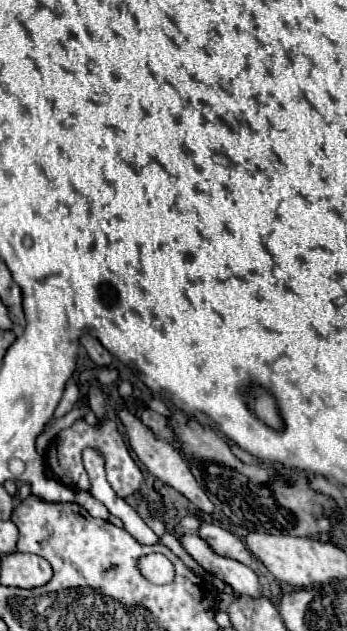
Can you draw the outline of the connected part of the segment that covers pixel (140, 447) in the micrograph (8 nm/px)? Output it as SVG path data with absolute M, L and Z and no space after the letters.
M126 408L120 410L120 420L122 420L122 424L124 424L126 432L128 432L128 440L130 440L132 450L136 452L136 456L140 458L140 462L148 468L148 472L154 474L154 476L156 476L158 480L162 480L164 484L168 484L168 486L172 486L174 490L178 490L180 494L184 494L198 510L212 514L212 512L214 512L214 504L208 500L208 496L204 494L204 490L200 490L198 482L194 480L194 476L192 476L188 464L184 462L184 458L180 456L180 452L176 452L172 444L168 444L168 442L156 438L156 436L152 434L152 430L146 428L146 426L144 426L136 416L132 416Z

